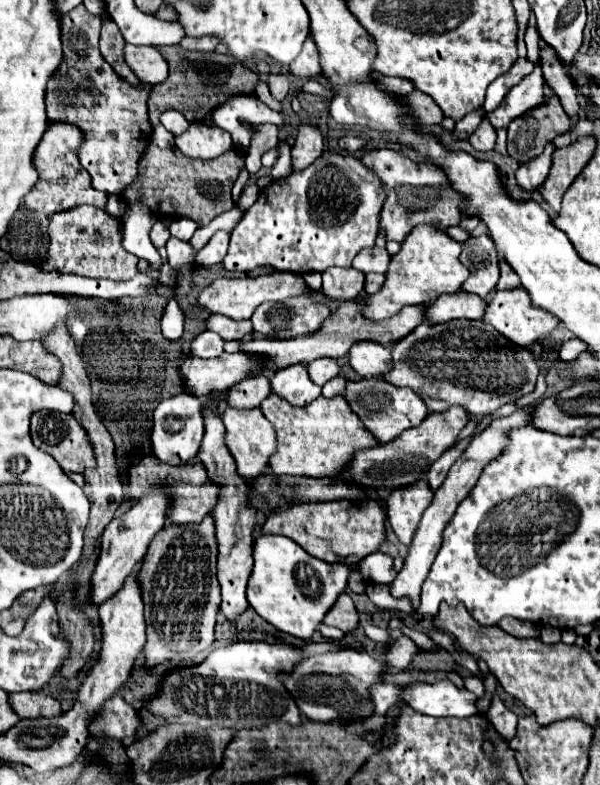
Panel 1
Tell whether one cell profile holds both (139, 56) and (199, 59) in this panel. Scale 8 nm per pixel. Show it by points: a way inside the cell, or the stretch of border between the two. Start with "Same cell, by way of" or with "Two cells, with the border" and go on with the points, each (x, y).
Two cells, with the border (152, 86), (161, 84), (168, 77), (168, 65), (166, 59), (161, 55), (161, 52), (156, 47)

